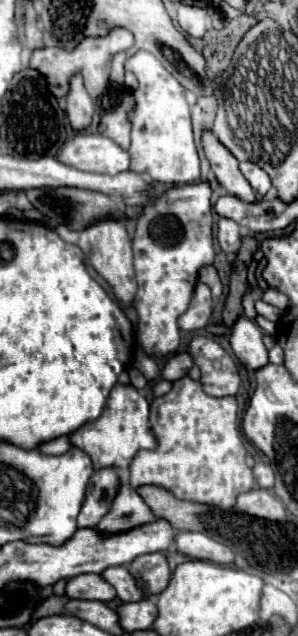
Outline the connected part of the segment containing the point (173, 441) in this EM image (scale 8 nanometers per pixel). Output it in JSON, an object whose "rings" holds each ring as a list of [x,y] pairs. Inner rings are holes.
{"rings":[[[185,376],[177,382],[173,382],[173,388],[165,396],[155,398],[151,402],[149,422],[151,422],[153,436],[157,440],[157,448],[155,450],[139,450],[135,454],[135,458],[129,466],[129,470],[131,470],[129,484],[119,488],[119,494],[115,496],[115,502],[113,502],[109,514],[103,516],[103,520],[97,524],[97,528],[101,532],[123,532],[123,530],[131,530],[135,526],[141,526],[145,522],[155,520],[155,514],[151,512],[151,508],[145,504],[145,500],[137,492],[141,486],[147,486],[147,484],[165,486],[181,500],[213,504],[213,506],[223,508],[223,510],[233,508],[239,494],[253,490],[255,478],[253,478],[251,468],[245,464],[247,450],[243,446],[241,424],[237,418],[237,400],[233,396],[225,396],[225,398],[209,396],[203,392],[201,382]]]}

